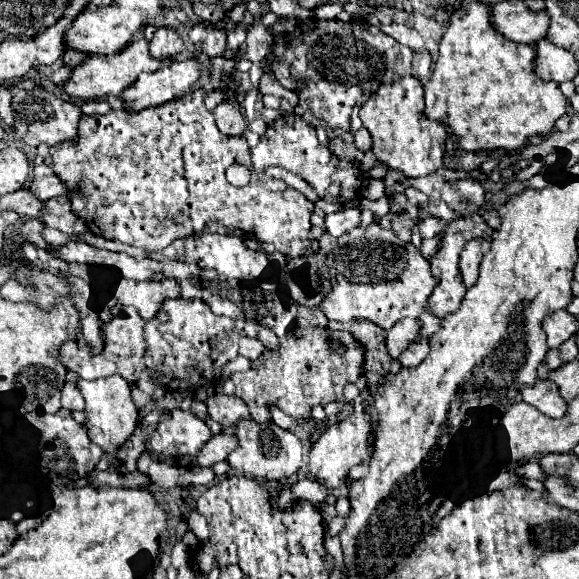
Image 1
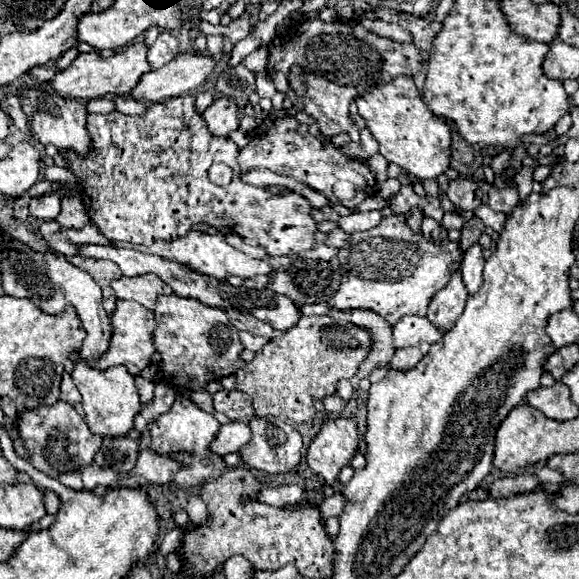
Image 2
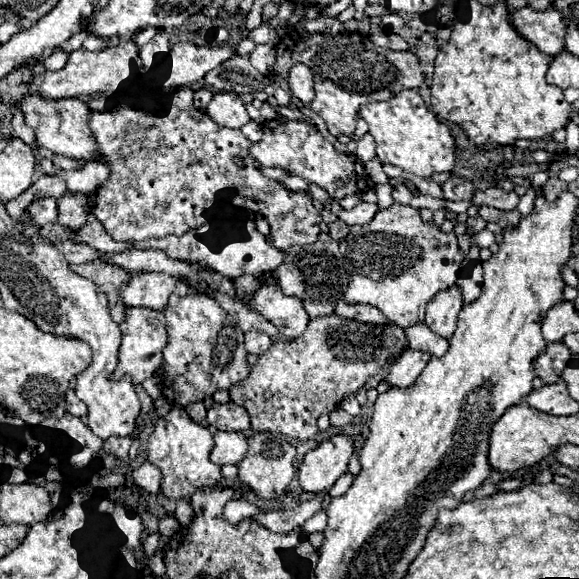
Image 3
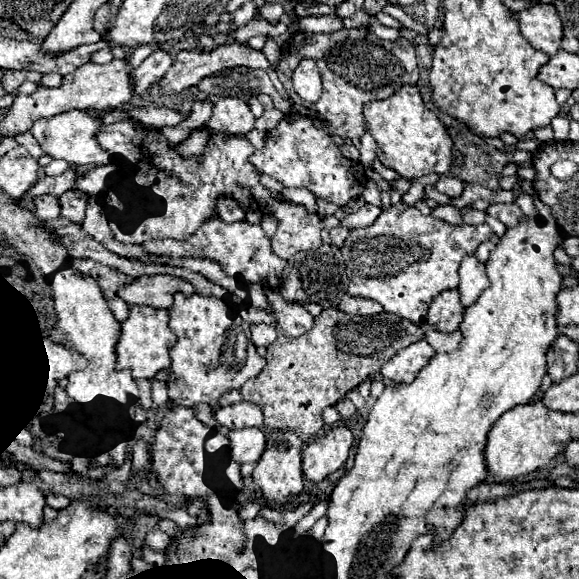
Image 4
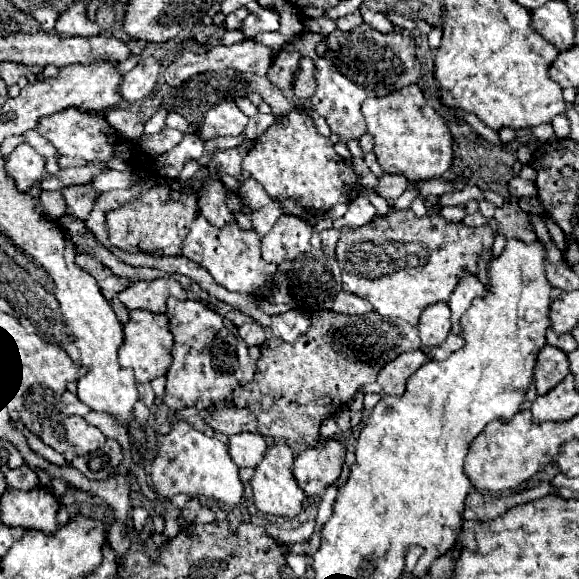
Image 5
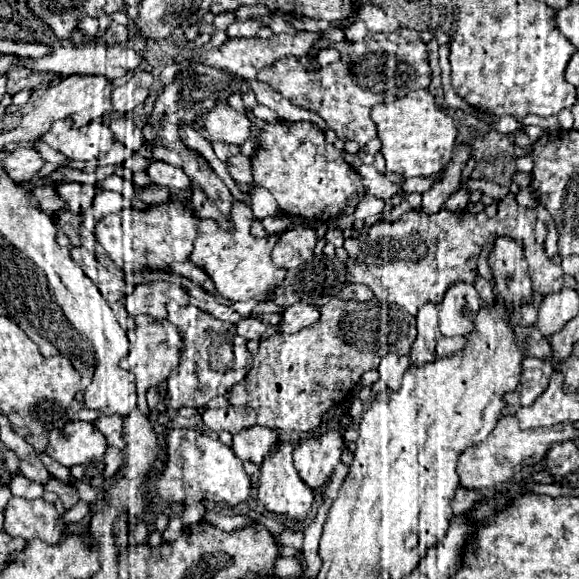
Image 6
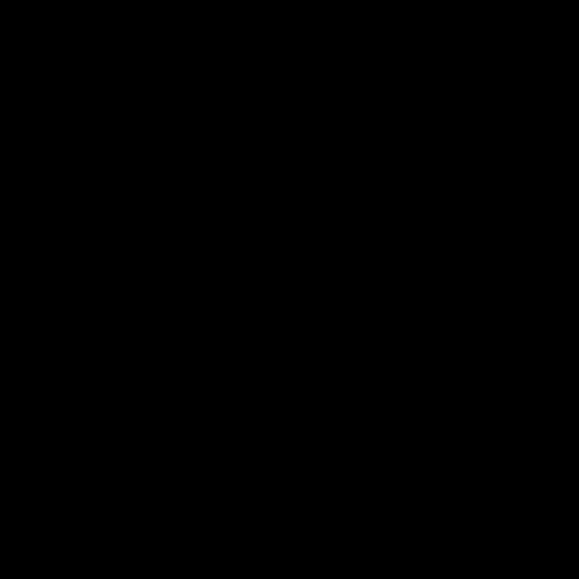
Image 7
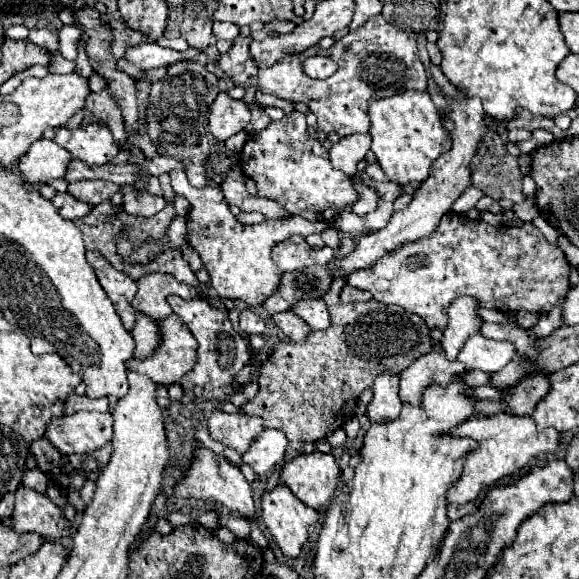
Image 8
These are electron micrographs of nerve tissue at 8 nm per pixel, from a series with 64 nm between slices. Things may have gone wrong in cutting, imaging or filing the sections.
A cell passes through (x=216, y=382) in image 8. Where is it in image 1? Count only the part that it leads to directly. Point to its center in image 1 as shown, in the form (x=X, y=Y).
(x=190, y=344)

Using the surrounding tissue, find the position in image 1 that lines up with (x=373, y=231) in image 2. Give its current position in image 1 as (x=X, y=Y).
(x=358, y=231)

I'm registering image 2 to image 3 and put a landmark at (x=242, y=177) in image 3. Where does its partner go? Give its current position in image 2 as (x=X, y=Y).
(x=220, y=190)

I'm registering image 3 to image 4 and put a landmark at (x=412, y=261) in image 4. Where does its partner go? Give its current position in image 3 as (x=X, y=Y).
(x=413, y=261)

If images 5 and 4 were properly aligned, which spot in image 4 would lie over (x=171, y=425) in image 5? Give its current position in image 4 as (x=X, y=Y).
(x=175, y=424)

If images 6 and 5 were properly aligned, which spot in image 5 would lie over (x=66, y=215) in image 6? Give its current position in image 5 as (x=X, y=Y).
(x=77, y=219)

